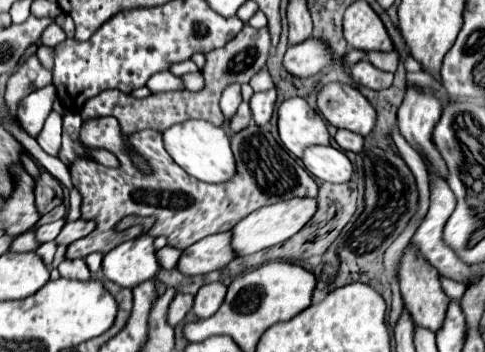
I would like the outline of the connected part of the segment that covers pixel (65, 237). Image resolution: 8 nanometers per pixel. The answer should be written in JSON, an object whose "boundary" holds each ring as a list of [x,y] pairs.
{"boundary":[[[85,219],[71,221],[71,223],[67,223],[67,225],[61,229],[61,233],[57,235],[55,243],[69,245],[69,243],[73,243],[73,241],[83,239],[85,235],[89,235],[89,233],[93,231],[93,227],[95,227],[95,223],[93,223],[93,221],[85,221]]]}

